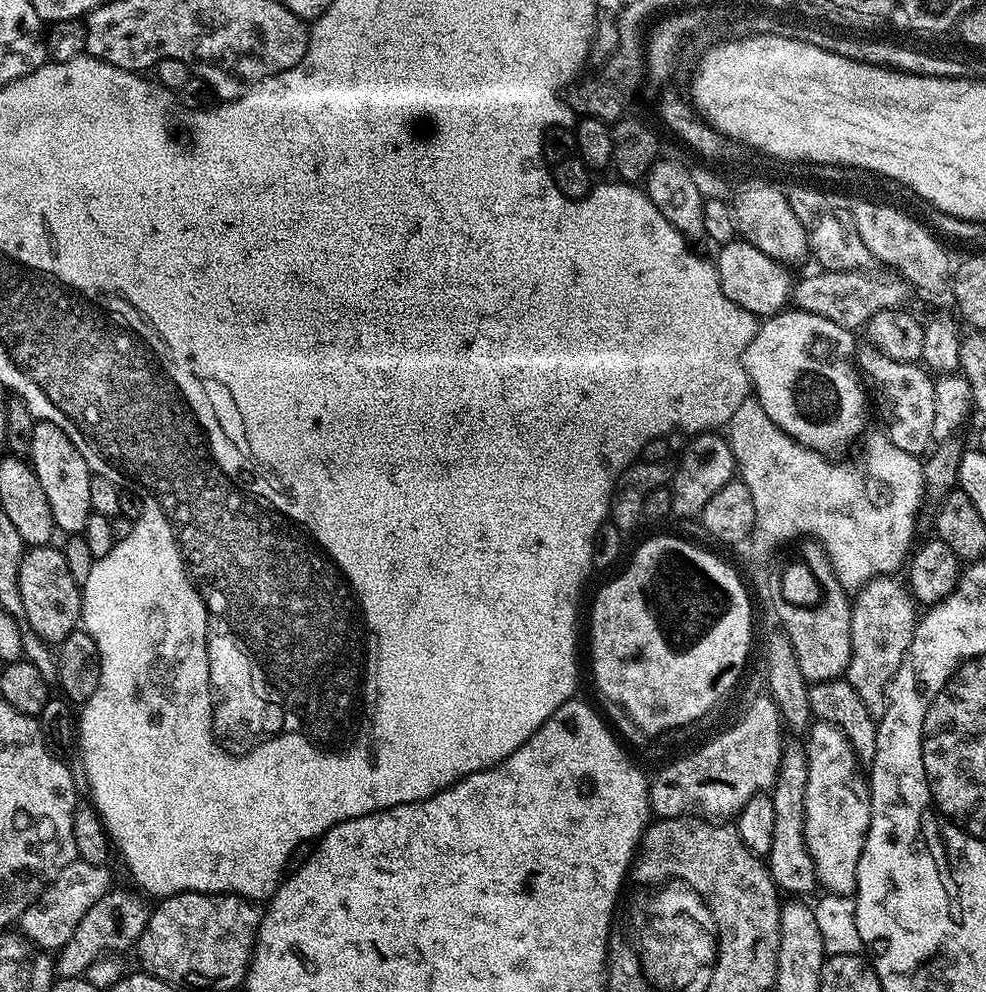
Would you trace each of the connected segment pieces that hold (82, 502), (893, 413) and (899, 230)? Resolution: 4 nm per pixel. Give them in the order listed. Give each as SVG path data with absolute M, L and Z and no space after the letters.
M36 420L33 437L30 441L30 463L42 490L46 493L46 502L50 502L50 514L54 514L57 529L64 534L83 533L86 518L90 515L90 482L94 473L88 468L86 458L78 454L74 442L54 426L54 422Z
M869 350L858 360L858 368L865 377L876 383L876 396L880 399L880 412L888 419L886 435L894 446L906 454L923 457L933 447L934 441L934 390L936 380L919 363L898 362L886 354Z
M852 200L850 211L858 226L858 234L862 234L862 242L866 242L866 250L870 250L879 263L881 260L889 264L894 271L905 276L903 279L909 285L912 283L924 292L940 292L943 288L945 291L950 280L950 264L948 268L948 256L942 246L944 244L917 217L916 221L908 212L865 200Z

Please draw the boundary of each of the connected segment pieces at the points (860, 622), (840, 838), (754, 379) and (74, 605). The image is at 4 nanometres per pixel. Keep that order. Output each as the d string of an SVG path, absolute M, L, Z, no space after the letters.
M880 576L859 589L852 600L852 649L846 679L850 686L854 686L858 698L862 698L866 710L870 710L870 714L878 722L886 714L889 701L888 687L892 684L894 674L898 674L902 666L918 623L917 605L909 589L901 581L900 584L892 576Z
M816 722L807 729L808 744L808 781L806 782L806 800L804 802L804 841L810 850L810 858L814 862L816 879L819 887L825 893L833 892L839 896L852 896L856 890L856 875L858 874L858 858L864 849L864 838L868 834L868 823L872 810L867 799L860 797L860 792L854 785L860 776L856 773L858 761L850 742L834 726Z
M785 310L767 317L744 351L744 369L762 410L785 434L829 458L835 457L835 452L846 451L856 439L859 441L864 428L861 377L853 361L851 364L844 360L844 348L856 344L852 336L849 329L830 322L830 318Z
M32 546L27 549L18 570L18 586L22 590L23 623L34 630L49 646L59 645L82 620L82 588L77 584L63 551L56 546Z

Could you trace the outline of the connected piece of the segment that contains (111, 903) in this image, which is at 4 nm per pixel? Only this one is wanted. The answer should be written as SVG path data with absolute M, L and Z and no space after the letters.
M116 886L102 898L98 898L98 902L94 902L94 906L78 922L70 940L58 950L54 968L60 976L84 976L87 968L99 956L104 956L107 952L124 952L127 948L129 951L135 945L142 930L146 930L146 922L150 922L153 910L153 905L139 891L136 892Z

